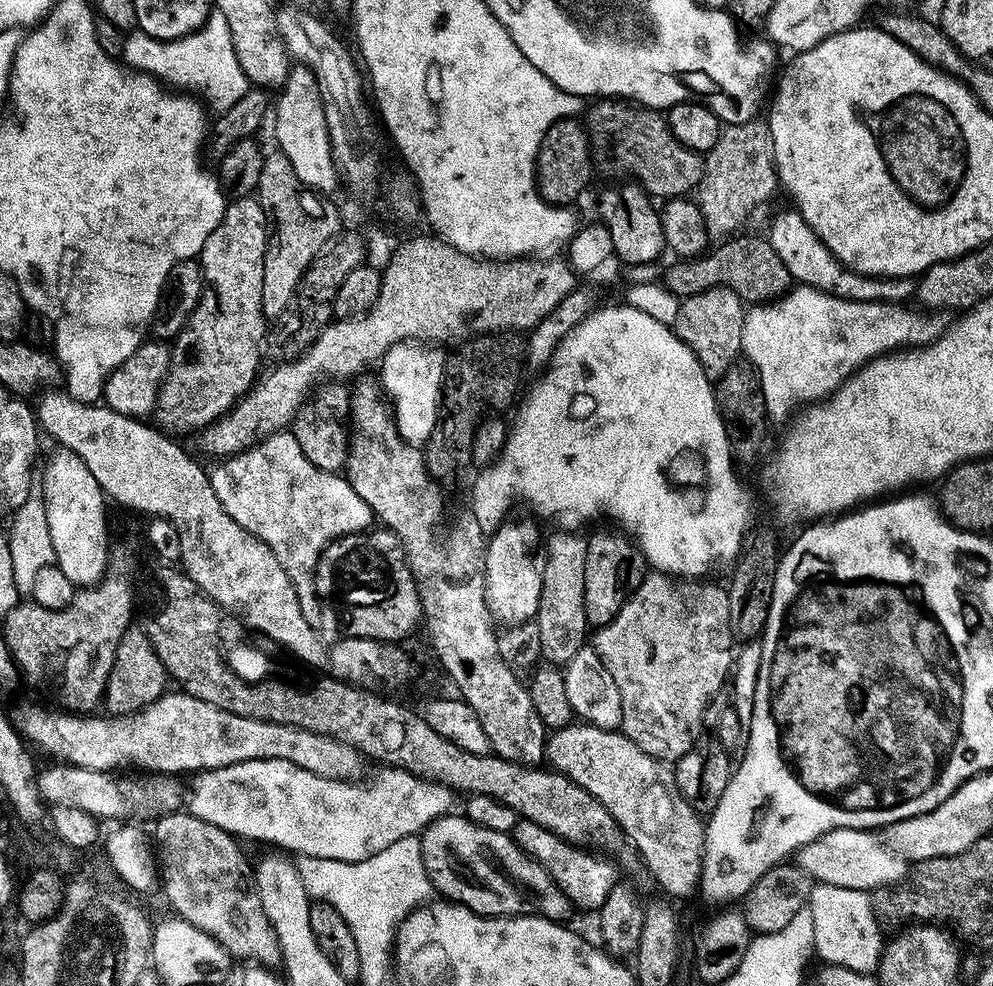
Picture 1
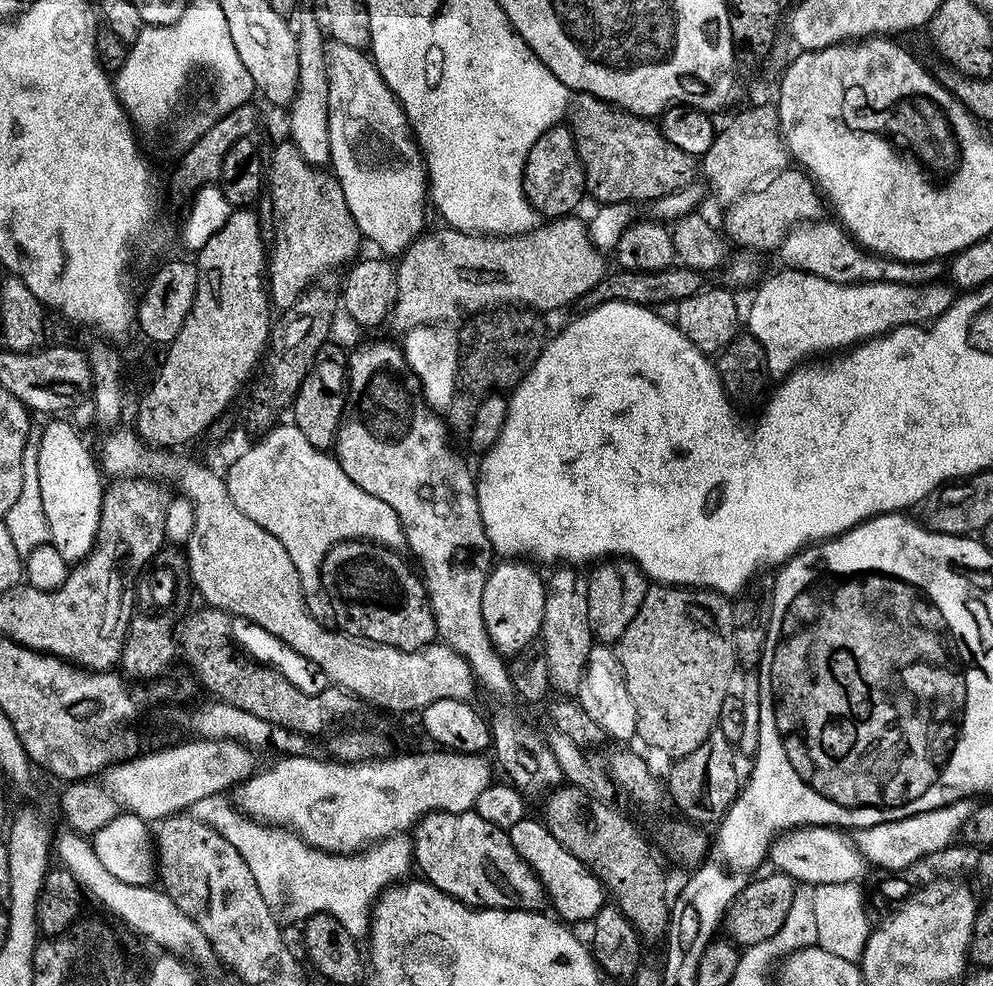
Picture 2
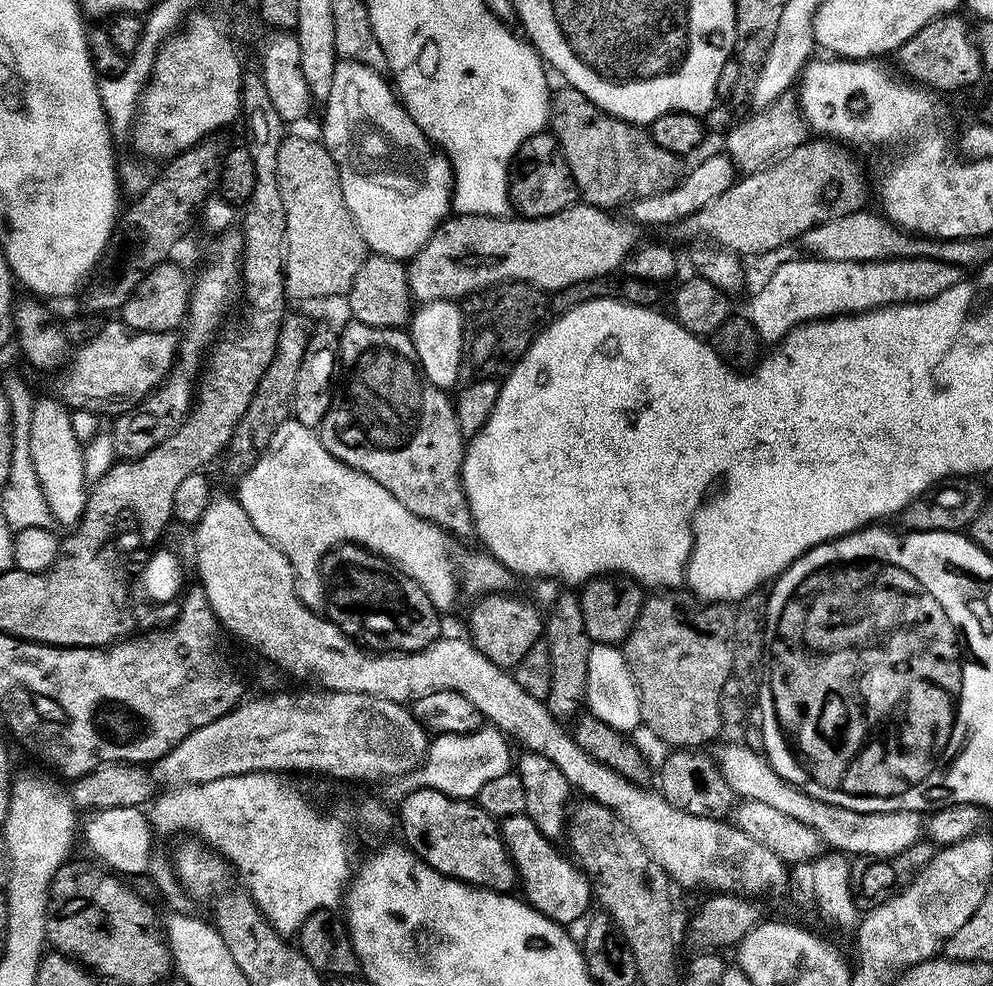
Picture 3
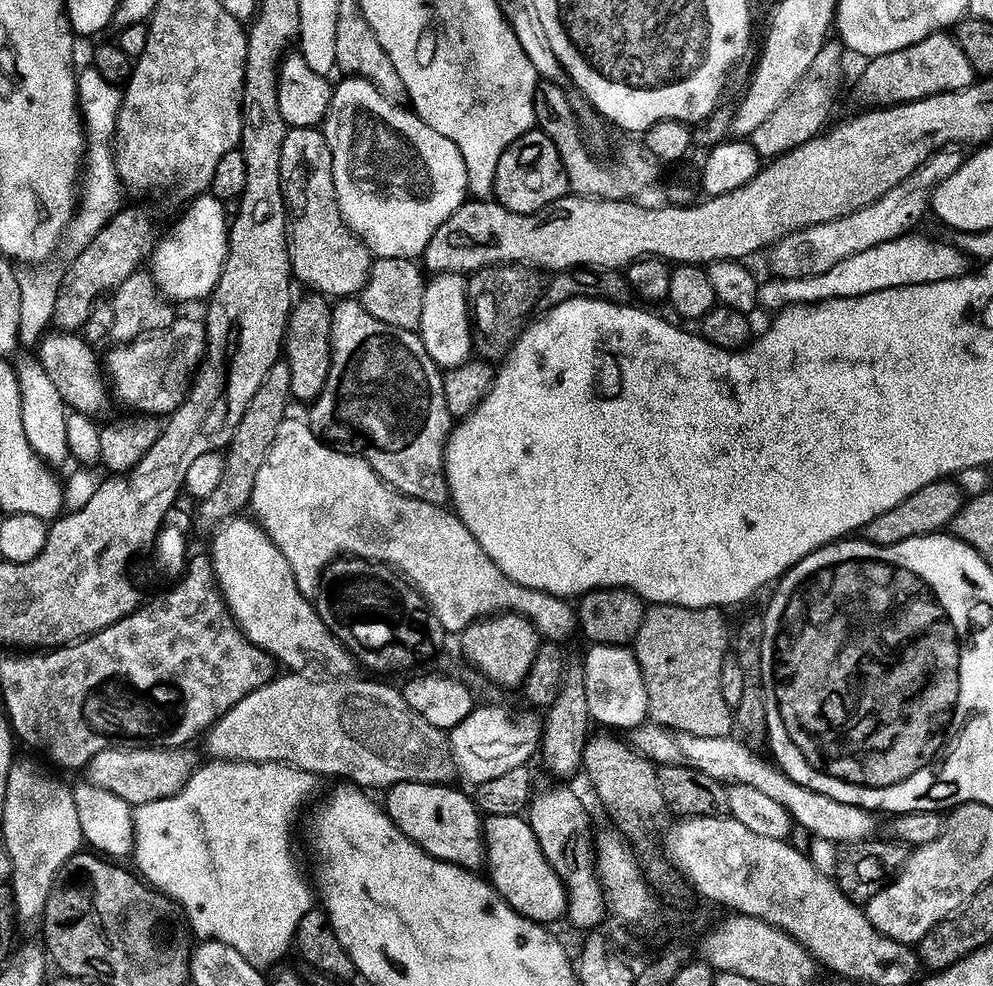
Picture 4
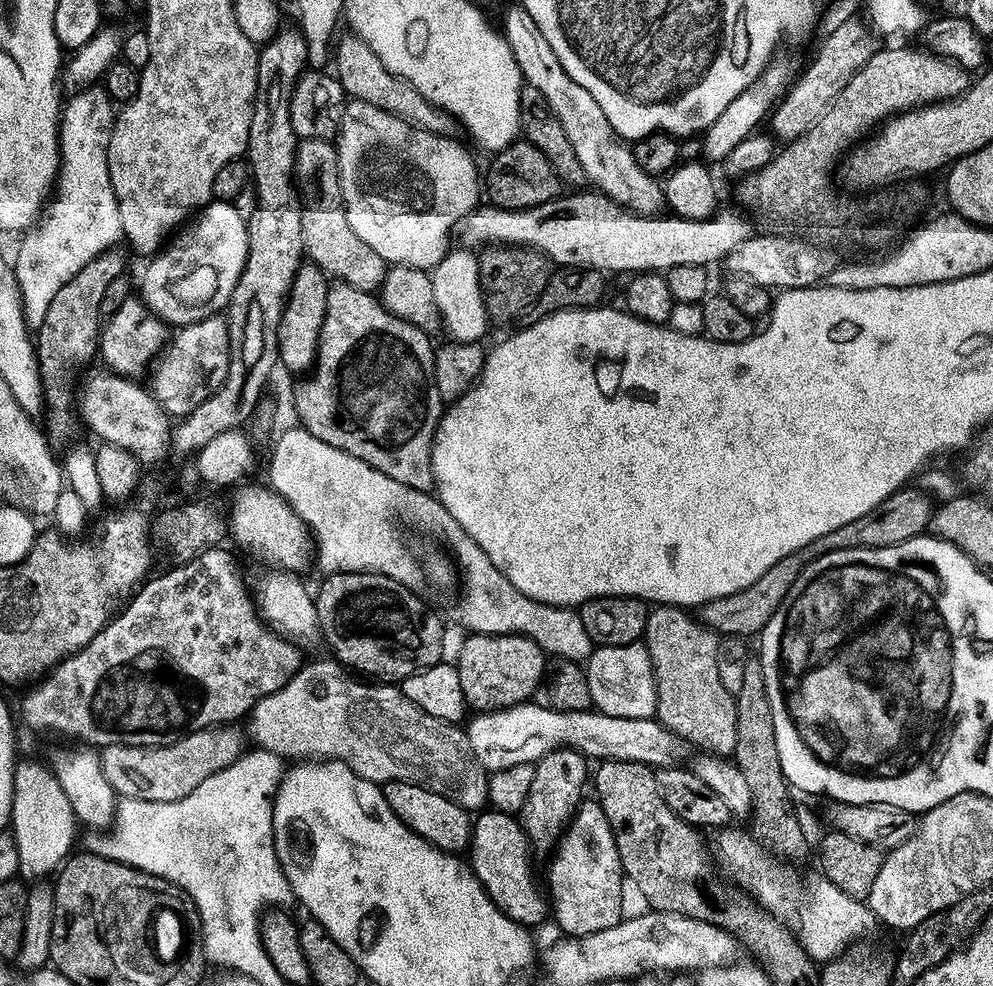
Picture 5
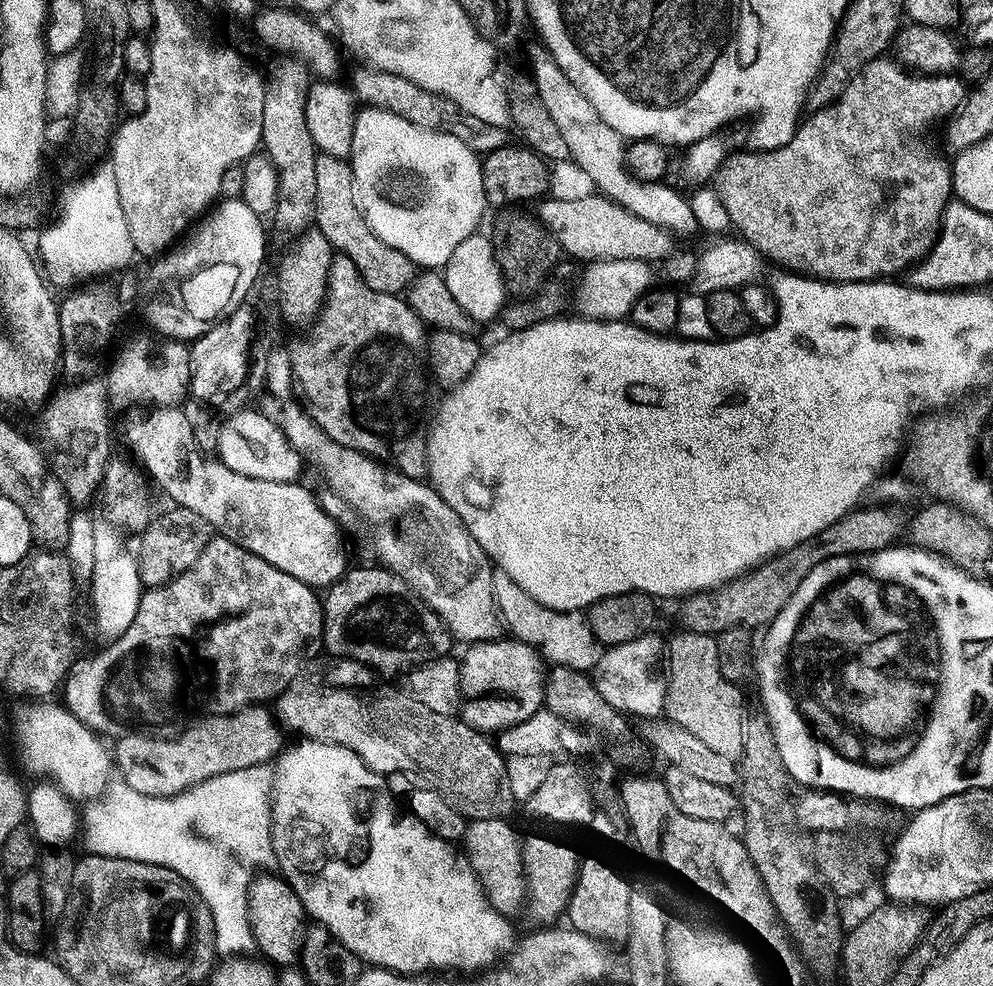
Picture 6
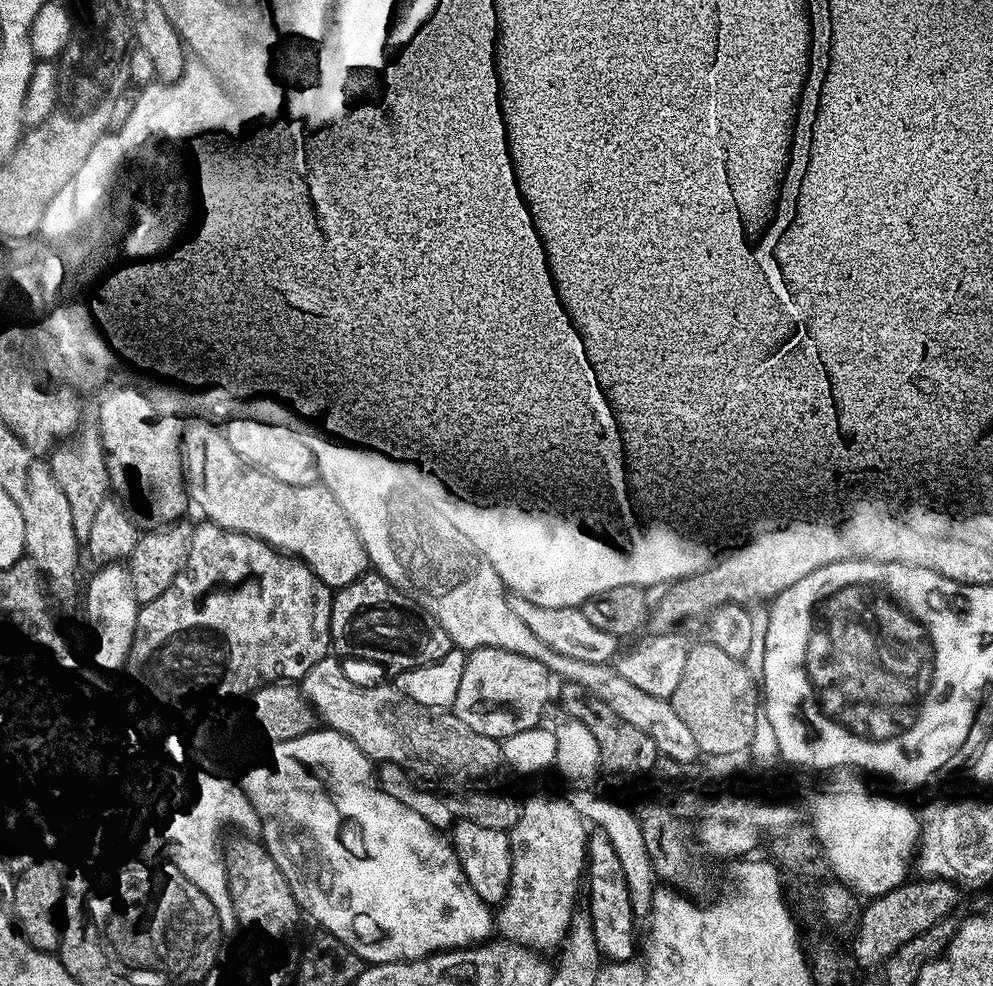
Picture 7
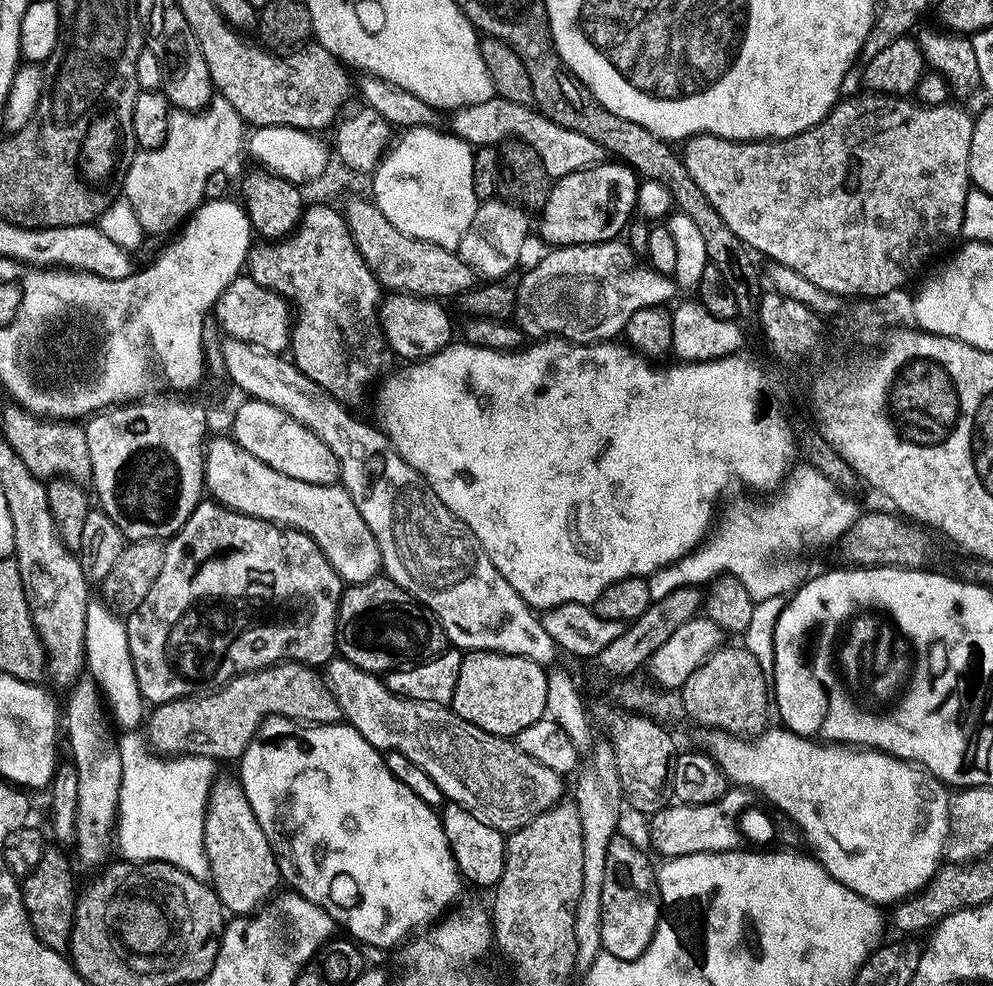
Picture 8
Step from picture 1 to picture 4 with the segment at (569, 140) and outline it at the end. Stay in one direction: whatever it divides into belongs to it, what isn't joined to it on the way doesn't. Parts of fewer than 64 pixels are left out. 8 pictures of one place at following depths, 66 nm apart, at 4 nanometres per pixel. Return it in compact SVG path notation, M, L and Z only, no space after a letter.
M529 130L514 142L510 142L506 150L502 150L498 166L494 170L492 196L496 203L501 204L506 210L518 214L534 214L558 198L569 195L569 192L560 152L545 132Z

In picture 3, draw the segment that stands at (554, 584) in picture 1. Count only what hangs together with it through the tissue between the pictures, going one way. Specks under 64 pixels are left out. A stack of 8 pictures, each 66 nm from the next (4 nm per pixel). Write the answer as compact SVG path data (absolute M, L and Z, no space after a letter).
M575 593L562 595L555 602L550 614L547 613L544 636L551 664L550 690L545 704L548 712L557 721L568 722L581 711L585 701L588 658L593 646L592 640L586 634L579 597Z

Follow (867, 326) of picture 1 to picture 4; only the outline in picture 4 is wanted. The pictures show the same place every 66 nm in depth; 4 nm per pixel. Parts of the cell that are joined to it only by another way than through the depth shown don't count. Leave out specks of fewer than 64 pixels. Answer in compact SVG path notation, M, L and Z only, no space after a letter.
M907 234L894 237L893 240L884 241L880 245L870 246L869 249L862 250L861 253L850 254L843 258L836 266L830 270L825 270L820 274L810 274L809 276L795 276L789 280L783 278L768 278L768 281L759 285L759 303L773 310L788 307L789 304L817 304L820 300L833 300L839 296L865 296L878 290L887 288L901 288L911 284L929 284L930 282L942 282L950 278L958 278L969 271L969 261L963 252L955 247L947 239L931 240L928 236L918 236L919 234Z

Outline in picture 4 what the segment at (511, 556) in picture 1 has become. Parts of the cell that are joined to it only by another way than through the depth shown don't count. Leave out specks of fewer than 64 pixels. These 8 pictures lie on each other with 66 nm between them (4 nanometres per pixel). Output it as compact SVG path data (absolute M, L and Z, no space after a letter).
M501 612L494 616L485 616L479 620L473 620L470 626L466 626L464 631L459 633L460 648L464 651L464 656L489 680L492 684L501 684L504 688L512 688L523 685L526 674L530 670L530 662L534 662L534 654L540 649L542 637L524 616L519 616L513 612Z

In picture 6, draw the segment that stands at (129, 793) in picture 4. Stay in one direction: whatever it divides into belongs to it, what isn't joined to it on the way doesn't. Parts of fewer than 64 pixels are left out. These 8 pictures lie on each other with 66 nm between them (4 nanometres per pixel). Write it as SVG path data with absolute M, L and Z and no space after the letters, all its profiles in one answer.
M251 704L248 708L230 714L205 715L192 722L197 724L190 725L181 736L176 736L173 740L155 740L152 736L124 736L117 742L116 748L114 744L115 771L119 779L123 780L126 786L138 790L138 794L177 796L179 792L184 792L212 776L230 774L234 770L246 770L250 766L265 764L279 756L286 744L280 737L281 725L274 719L273 713L268 713L266 709L267 707Z

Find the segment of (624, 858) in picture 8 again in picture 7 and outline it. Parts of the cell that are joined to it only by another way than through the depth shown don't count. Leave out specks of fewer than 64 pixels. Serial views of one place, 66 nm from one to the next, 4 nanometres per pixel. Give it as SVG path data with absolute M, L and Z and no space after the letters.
M593 831L588 845L586 861L586 892L588 888L587 910L592 918L594 938L601 957L612 962L628 962L636 952L636 924L632 913L630 894L627 890L626 875L618 860L610 838L604 832Z

